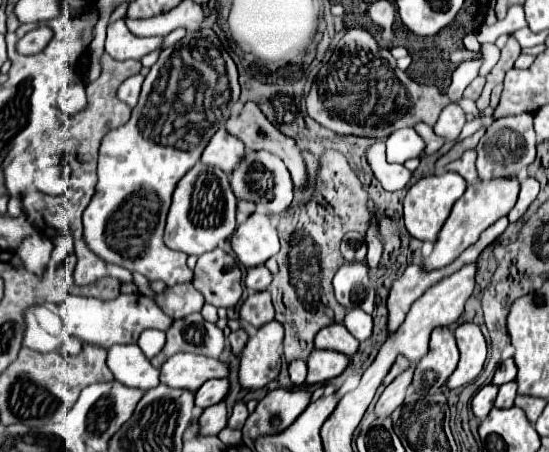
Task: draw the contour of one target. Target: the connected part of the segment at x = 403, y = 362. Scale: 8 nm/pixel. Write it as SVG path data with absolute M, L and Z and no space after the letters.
M398 355L398 359L394 361L394 365L390 367L390 371L388 371L388 375L384 377L384 385L390 385L392 383L392 379L396 379L406 367L410 365L410 361L406 359L406 357L402 357L402 355Z

